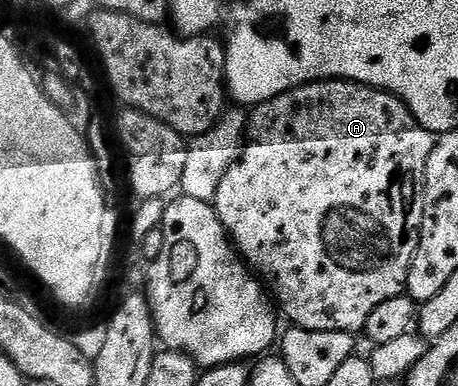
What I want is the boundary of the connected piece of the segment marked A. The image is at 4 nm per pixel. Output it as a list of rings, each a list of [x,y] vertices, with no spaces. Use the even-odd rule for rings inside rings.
[[[325,80],[307,82],[305,86],[288,90],[268,102],[261,102],[247,115],[246,138],[246,145],[240,151],[240,159],[228,169],[226,176],[222,176],[222,184],[218,184],[214,203],[220,223],[224,225],[239,257],[255,271],[259,281],[270,291],[279,313],[283,317],[285,314],[291,325],[314,332],[346,332],[355,335],[363,331],[370,312],[374,312],[374,308],[378,308],[378,304],[385,300],[405,293],[408,285],[410,264],[420,243],[420,221],[424,215],[424,169],[434,145],[433,134],[429,130],[423,130],[418,120],[408,111],[408,107],[393,94],[373,90],[371,86],[361,86],[358,82]]]

